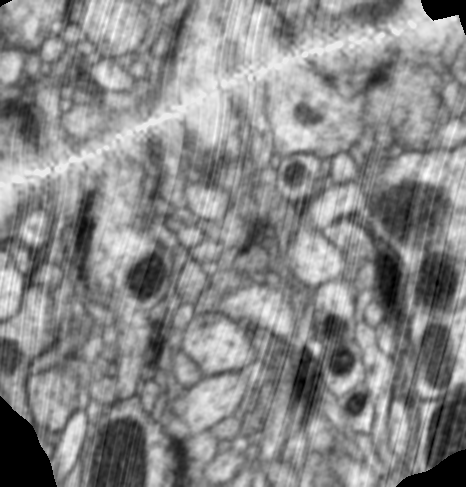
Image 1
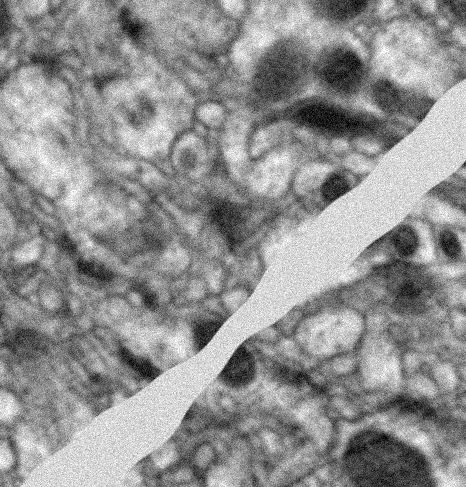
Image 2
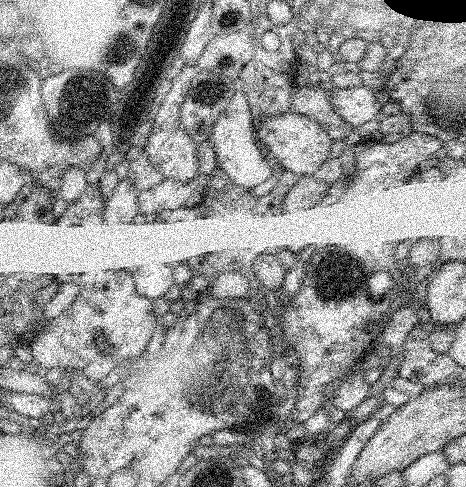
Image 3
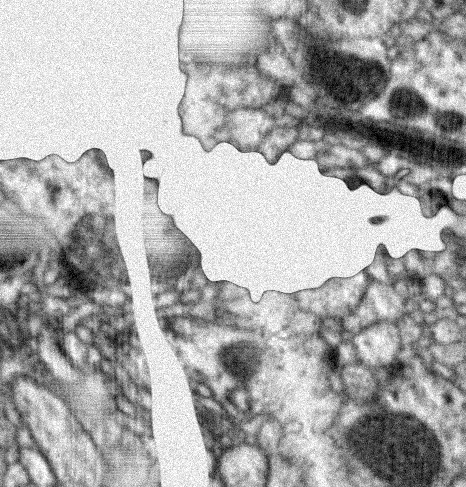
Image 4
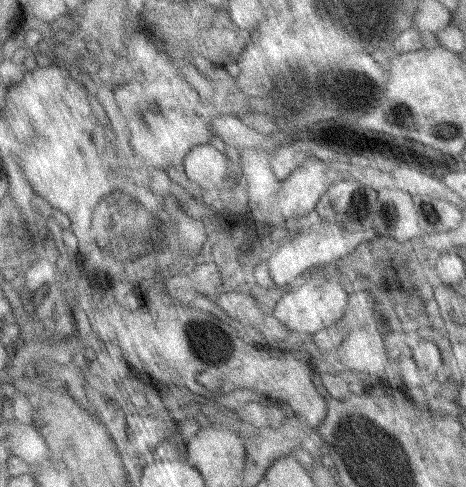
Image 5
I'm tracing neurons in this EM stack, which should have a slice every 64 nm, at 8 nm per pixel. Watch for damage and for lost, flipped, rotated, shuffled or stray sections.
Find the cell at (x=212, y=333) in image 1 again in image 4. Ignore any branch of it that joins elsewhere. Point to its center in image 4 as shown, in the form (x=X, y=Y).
(x=333, y=286)

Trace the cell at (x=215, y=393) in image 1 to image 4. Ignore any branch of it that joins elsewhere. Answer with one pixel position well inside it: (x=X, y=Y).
(x=378, y=344)

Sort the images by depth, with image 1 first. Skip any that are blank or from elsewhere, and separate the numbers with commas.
1, 2, 5, 3, 4

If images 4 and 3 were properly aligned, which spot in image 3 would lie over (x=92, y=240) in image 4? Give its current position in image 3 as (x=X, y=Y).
(x=208, y=394)

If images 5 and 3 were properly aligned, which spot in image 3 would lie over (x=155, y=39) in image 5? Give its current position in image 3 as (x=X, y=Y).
(x=36, y=334)

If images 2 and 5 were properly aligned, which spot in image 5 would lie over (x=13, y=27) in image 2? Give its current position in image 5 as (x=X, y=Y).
(x=30, y=28)

